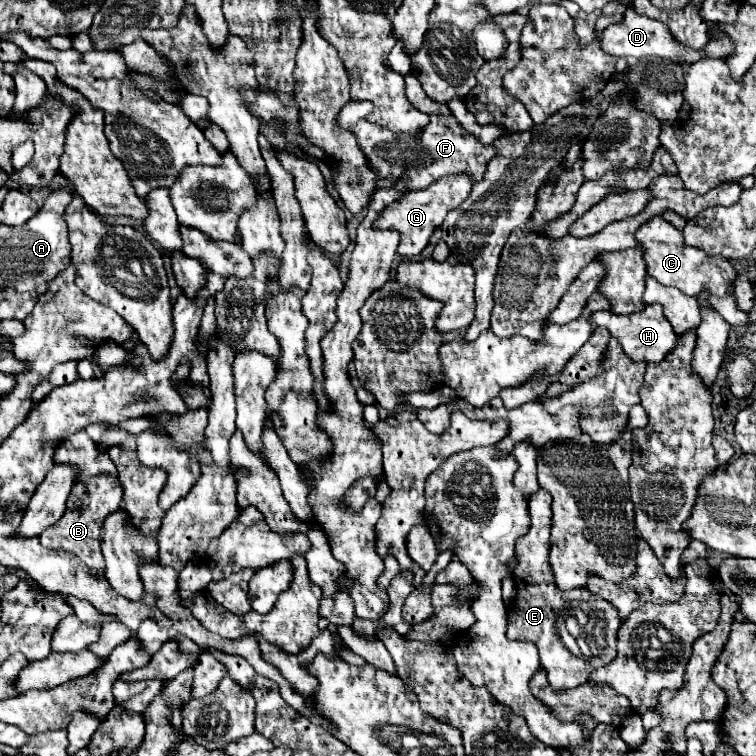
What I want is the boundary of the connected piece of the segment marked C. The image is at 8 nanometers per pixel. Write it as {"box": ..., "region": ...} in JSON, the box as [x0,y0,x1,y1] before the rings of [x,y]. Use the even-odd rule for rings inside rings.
{"box":[636,216,748,326],"region":[[[654,216],[646,220],[638,230],[636,230],[636,242],[638,248],[644,250],[644,262],[648,268],[648,274],[656,278],[664,286],[674,286],[688,296],[696,296],[698,292],[706,290],[710,294],[710,304],[724,316],[726,322],[732,326],[742,326],[748,324],[748,314],[740,312],[736,308],[736,300],[732,296],[732,280],[736,278],[736,270],[732,264],[722,258],[722,256],[708,256],[706,252],[700,252],[698,248],[688,248],[684,246],[682,232],[678,232],[672,224],[662,220],[660,216]]]}

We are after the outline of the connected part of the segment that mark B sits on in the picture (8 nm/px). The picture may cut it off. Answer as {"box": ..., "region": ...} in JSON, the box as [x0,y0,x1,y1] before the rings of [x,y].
{"box":[40,480,122,568],"region":[[[92,480],[92,484],[74,484],[68,508],[64,516],[52,524],[52,528],[46,528],[40,534],[40,544],[46,548],[62,548],[74,556],[78,556],[88,568],[104,568],[104,558],[100,550],[100,528],[108,514],[120,508],[122,504],[122,488],[120,482],[112,484],[112,480]]]}

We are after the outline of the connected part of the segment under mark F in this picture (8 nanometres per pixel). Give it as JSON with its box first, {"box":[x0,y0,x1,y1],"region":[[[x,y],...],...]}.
{"box":[338,102,496,190],"region":[[[348,102],[340,110],[338,124],[358,136],[360,148],[364,150],[368,160],[372,160],[372,166],[376,168],[376,172],[380,172],[382,176],[388,176],[388,180],[384,180],[384,184],[380,184],[380,188],[384,188],[384,186],[388,188],[390,184],[396,184],[396,176],[400,176],[400,172],[404,172],[404,168],[412,168],[412,188],[408,188],[408,190],[426,188],[426,184],[432,184],[438,178],[444,178],[448,174],[458,174],[458,172],[466,172],[474,180],[480,180],[480,176],[484,176],[488,160],[496,154],[492,146],[478,144],[474,140],[474,136],[470,136],[458,124],[458,120],[454,116],[450,116],[450,118],[430,116],[430,124],[428,124],[428,128],[424,128],[422,140],[414,142],[404,136],[392,136],[392,132],[364,120],[364,116],[370,110],[372,110],[372,104],[368,104],[368,102]]]}

